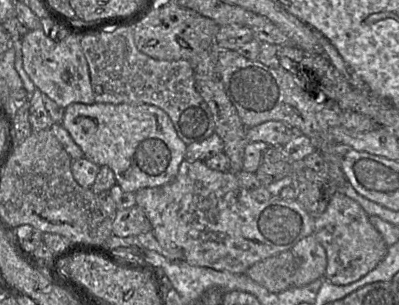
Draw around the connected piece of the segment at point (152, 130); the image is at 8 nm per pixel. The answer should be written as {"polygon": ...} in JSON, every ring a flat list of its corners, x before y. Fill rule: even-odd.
{"polygon":[[71,103,64,108,61,125,81,148,83,157,99,166,108,166,125,192,169,183,185,160,187,144,178,136,167,113,154,105]]}

